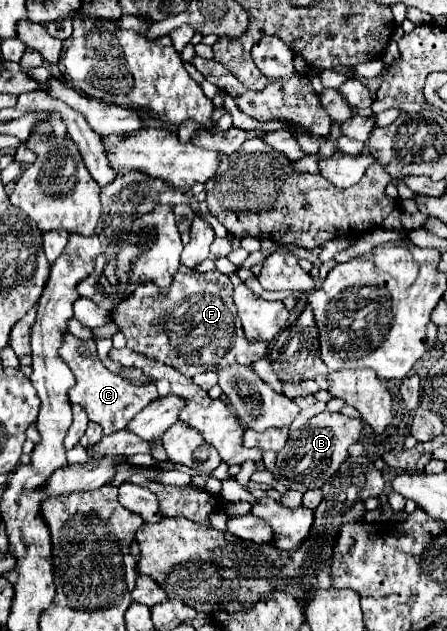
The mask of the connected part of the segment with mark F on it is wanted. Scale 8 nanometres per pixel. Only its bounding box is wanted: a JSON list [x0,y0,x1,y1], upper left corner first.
[111,267,267,377]

